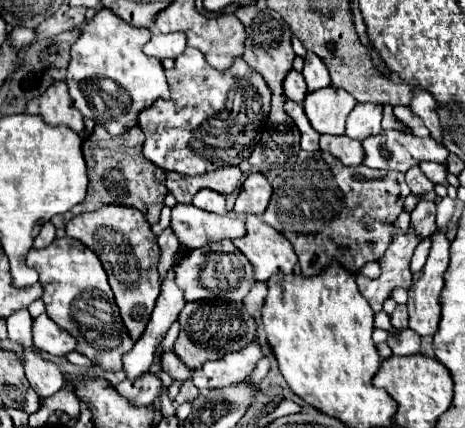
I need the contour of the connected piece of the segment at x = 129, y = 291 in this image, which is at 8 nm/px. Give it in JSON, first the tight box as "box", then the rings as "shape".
{"box":[65,206,159,340],"shape":[[[105,206],[99,208],[97,212],[85,212],[75,216],[67,226],[65,226],[67,236],[81,240],[89,250],[97,254],[101,260],[107,276],[111,290],[115,294],[115,302],[119,306],[121,318],[131,334],[133,340],[137,340],[147,322],[149,314],[153,312],[155,300],[159,296],[159,246],[157,246],[157,236],[153,234],[149,222],[137,208],[129,206]]]}

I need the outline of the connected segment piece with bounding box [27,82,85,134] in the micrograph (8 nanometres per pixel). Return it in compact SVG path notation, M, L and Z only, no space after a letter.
M63 82L49 86L49 90L45 94L29 100L27 112L43 116L43 120L49 126L61 126L63 124L63 126L75 130L77 134L85 130L83 116L75 108L71 108L67 84L63 84Z

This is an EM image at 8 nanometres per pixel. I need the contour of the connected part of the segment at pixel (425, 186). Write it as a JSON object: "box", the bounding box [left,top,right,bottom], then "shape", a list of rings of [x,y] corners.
{"box":[405,166,435,198],"shape":[[[413,166],[405,176],[407,176],[407,184],[409,184],[411,192],[413,192],[417,198],[421,198],[423,194],[427,194],[427,192],[433,190],[433,186],[435,186],[417,166]]]}

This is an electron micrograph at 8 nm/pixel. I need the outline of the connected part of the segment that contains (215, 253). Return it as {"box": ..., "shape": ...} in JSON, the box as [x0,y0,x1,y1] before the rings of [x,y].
{"box":[175,240,255,302],"shape":[[[221,240],[221,242],[213,242],[209,246],[191,250],[191,254],[177,264],[175,280],[181,286],[181,290],[185,292],[187,302],[203,300],[207,296],[209,298],[225,296],[233,302],[241,302],[249,294],[251,286],[255,284],[253,268],[251,268],[249,260],[233,246],[231,240]]]}

